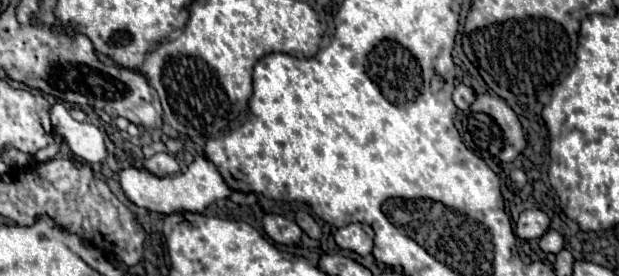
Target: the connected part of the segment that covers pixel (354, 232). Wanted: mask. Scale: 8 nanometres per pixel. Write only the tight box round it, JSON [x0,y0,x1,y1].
[334,223,374,255]

